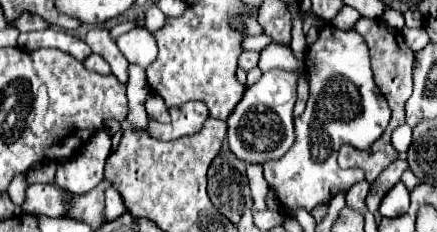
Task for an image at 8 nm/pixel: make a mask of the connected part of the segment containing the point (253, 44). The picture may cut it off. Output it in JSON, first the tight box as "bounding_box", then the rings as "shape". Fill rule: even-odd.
{"bounding_box":[243,34,271,52],"shape":[[[261,34],[261,36],[253,36],[253,38],[245,38],[243,42],[245,42],[245,46],[243,46],[245,50],[261,52],[265,46],[271,44],[271,38],[267,38],[267,34]]]}

